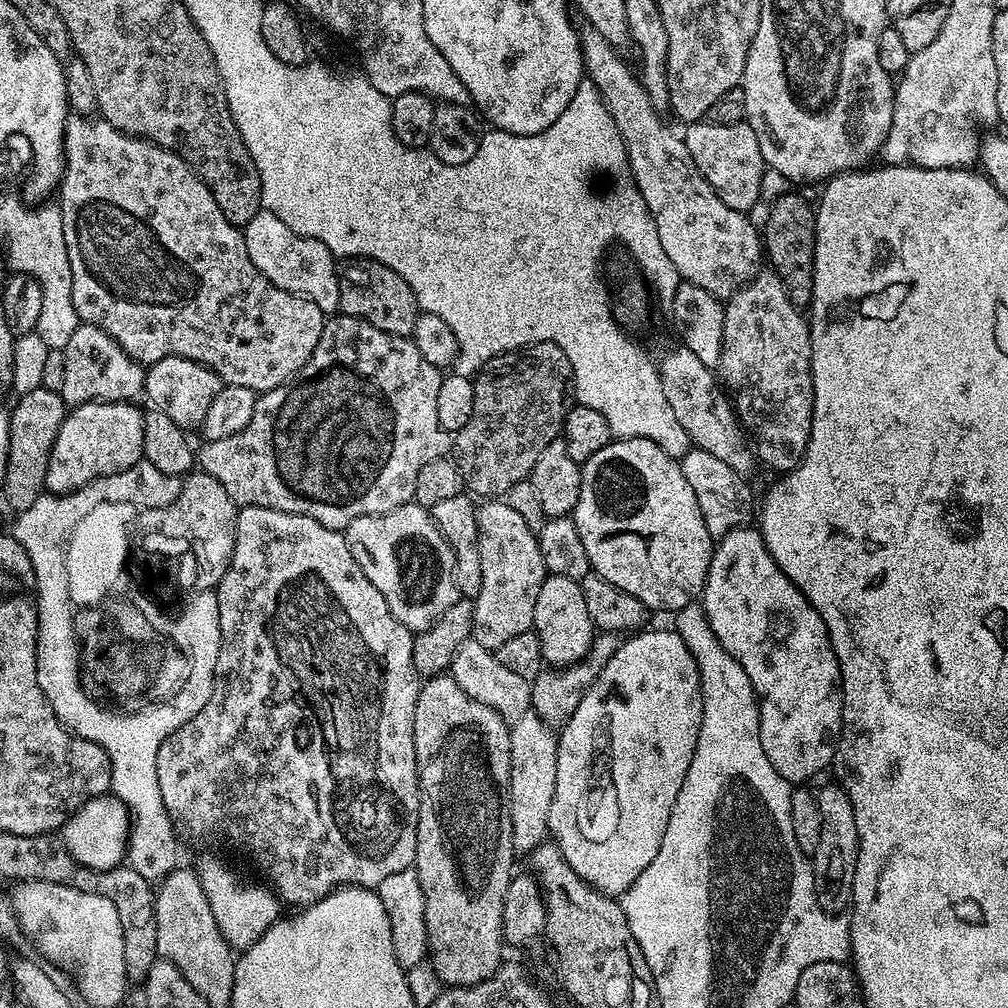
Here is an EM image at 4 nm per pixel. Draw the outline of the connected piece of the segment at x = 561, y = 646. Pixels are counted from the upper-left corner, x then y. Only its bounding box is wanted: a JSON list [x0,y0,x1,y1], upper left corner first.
[532,574,594,668]

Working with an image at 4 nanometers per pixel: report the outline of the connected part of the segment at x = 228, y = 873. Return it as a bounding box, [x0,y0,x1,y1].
[194,856,281,950]

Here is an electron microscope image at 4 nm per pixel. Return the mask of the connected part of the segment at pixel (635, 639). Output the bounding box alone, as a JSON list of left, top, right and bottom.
[548,630,704,898]

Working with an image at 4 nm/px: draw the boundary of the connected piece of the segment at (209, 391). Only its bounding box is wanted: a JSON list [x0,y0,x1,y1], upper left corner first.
[143,356,222,429]

